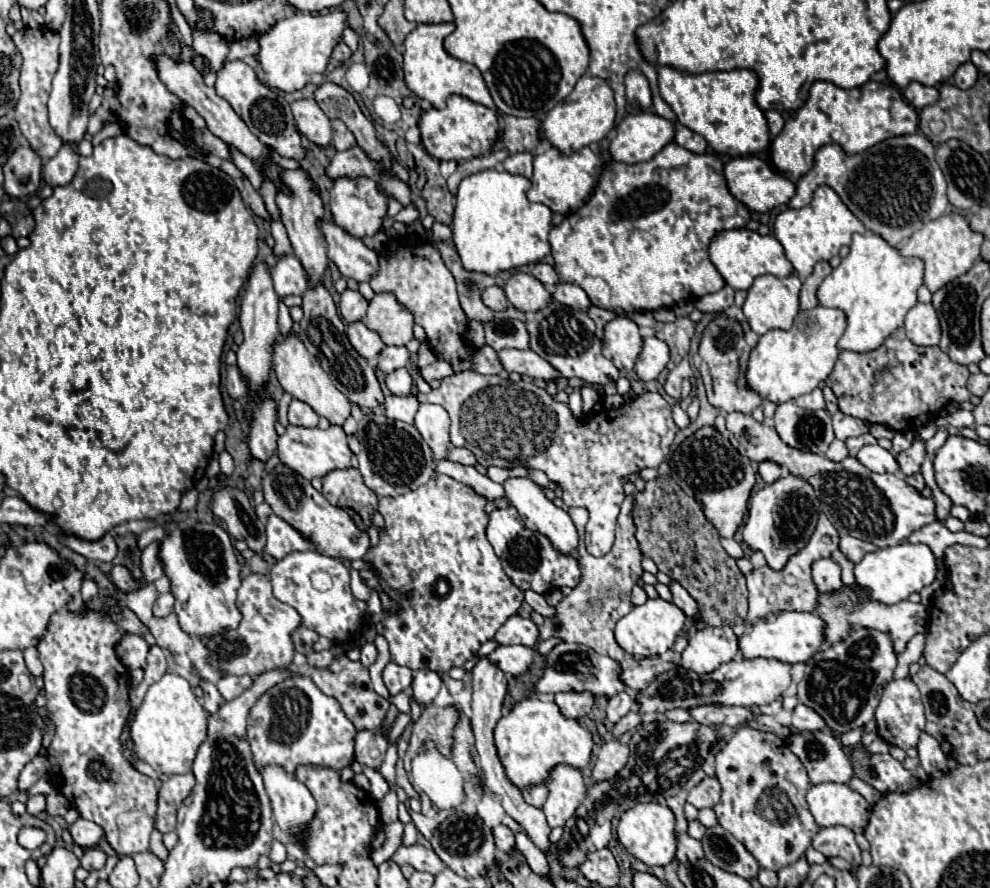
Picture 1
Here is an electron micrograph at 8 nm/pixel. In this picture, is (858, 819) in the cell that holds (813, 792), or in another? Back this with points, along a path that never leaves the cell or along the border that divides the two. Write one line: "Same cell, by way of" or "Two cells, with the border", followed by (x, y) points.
Same cell, by way of (829, 795)

